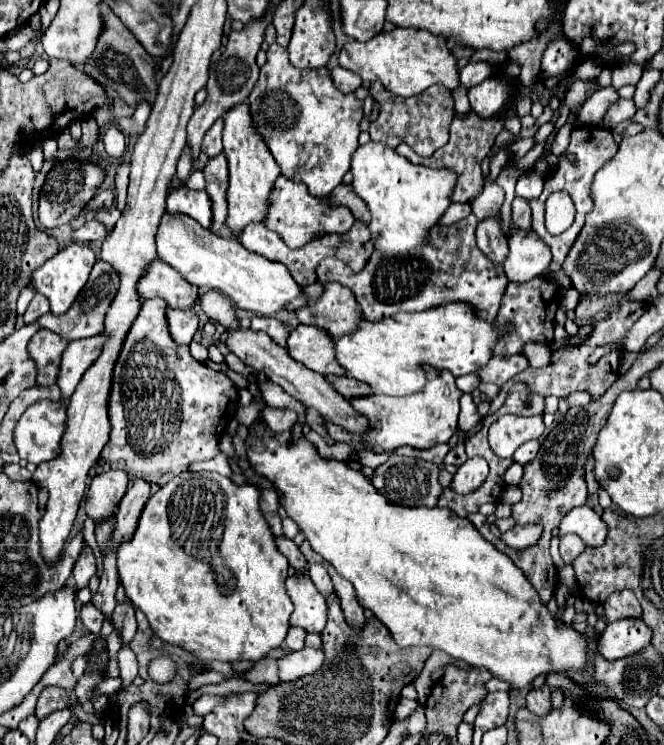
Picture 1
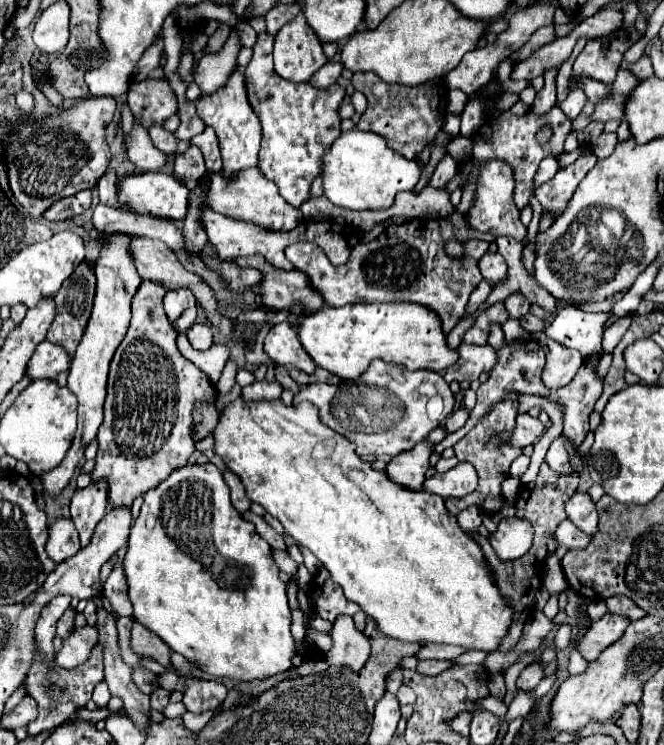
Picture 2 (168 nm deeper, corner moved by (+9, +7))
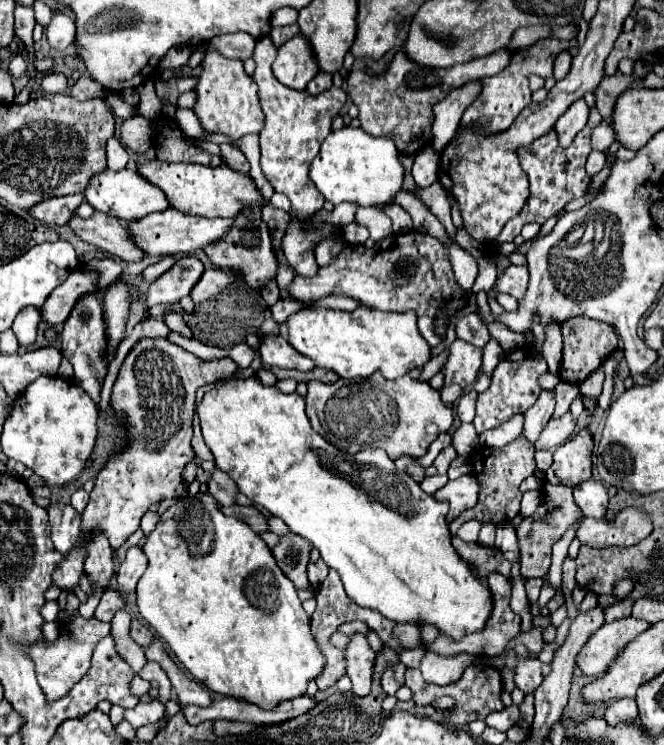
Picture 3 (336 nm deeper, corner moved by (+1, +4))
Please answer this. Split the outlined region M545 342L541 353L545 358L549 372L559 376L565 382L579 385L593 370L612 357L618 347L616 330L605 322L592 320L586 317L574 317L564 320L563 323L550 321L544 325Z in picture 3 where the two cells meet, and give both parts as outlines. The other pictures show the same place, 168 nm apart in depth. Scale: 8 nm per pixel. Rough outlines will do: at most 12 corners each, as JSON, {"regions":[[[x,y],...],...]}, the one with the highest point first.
{"regions":[[[574,317],[560,323],[560,378],[579,385],[612,357],[616,330]],[[560,323],[544,327],[541,353],[559,376],[563,347]]]}

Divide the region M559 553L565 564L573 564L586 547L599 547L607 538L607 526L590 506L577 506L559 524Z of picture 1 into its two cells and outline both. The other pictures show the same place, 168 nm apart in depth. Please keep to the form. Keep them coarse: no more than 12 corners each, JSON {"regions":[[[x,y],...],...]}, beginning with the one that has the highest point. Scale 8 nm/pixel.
{"regions":[[[590,506],[564,515],[559,537],[576,534],[587,547],[599,547],[607,526]],[[576,534],[560,537],[559,553],[573,564],[587,547]]]}

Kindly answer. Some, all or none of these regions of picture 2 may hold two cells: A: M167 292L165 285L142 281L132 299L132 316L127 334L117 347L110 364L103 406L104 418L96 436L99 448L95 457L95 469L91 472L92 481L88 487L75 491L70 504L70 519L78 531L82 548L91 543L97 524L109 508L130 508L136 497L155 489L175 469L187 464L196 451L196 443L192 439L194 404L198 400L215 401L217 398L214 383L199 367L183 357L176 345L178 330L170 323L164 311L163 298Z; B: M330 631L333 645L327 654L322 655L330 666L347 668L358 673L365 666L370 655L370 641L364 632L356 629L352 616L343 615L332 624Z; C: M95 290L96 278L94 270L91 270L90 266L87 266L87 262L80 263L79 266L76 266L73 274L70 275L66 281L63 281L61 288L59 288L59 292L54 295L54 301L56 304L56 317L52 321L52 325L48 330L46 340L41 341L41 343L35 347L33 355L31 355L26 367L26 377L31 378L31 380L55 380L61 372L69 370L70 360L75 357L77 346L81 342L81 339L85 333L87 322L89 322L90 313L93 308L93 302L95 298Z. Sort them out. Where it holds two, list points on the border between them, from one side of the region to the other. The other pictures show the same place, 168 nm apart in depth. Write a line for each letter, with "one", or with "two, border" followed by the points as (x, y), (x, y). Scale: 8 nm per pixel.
A: two, border (91, 484), (99, 480), (104, 482), (106, 485), (106, 500), (109, 507)
B: one
C: two, border (45, 340), (58, 344), (71, 358)

